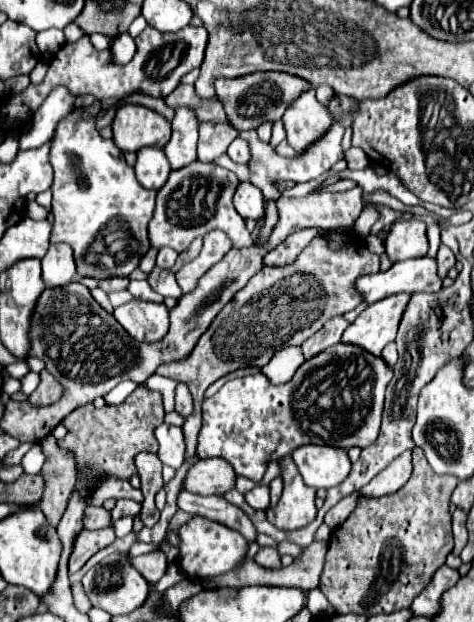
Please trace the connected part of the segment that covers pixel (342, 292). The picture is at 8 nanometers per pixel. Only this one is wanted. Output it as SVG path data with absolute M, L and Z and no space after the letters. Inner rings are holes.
M354 236L354 244L350 244L350 248L338 252L332 252L322 238L314 238L296 258L296 262L282 268L262 268L258 274L254 274L250 282L220 310L210 328L200 336L190 356L172 364L162 364L156 370L162 376L186 382L194 398L192 416L188 416L182 426L186 438L186 462L196 456L196 438L202 424L200 406L206 388L240 366L266 366L284 346L300 346L306 338L318 332L324 322L354 310L362 302L354 290L354 280L362 274L374 274L378 268L378 254L372 254L364 240L358 240L358 236Z

